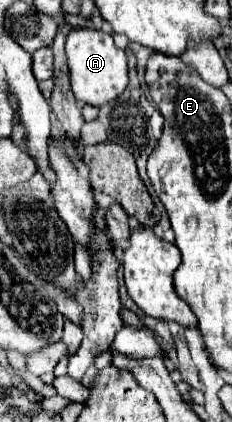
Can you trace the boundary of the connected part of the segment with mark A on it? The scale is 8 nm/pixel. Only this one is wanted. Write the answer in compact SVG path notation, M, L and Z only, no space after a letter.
M72 29L66 39L66 55L70 67L72 93L78 101L94 107L108 105L128 87L128 57L124 49L118 49L110 33L96 29Z

